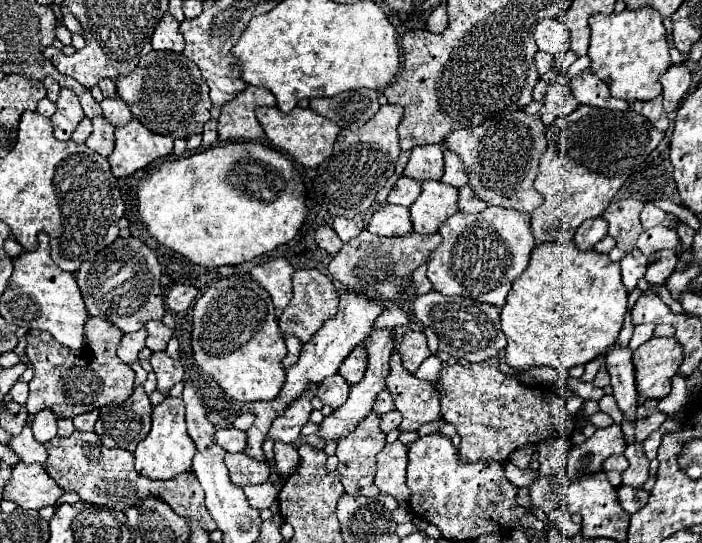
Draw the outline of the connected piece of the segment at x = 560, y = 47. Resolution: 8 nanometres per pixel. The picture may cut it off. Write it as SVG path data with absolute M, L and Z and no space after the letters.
M542 19L534 27L534 39L538 49L550 55L560 55L570 49L570 35L560 19Z

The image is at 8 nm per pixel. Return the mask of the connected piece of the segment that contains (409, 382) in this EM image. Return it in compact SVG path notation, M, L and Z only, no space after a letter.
M394 351L390 357L390 373L386 377L386 387L392 393L396 409L402 413L402 423L398 427L404 431L418 431L422 425L440 421L440 399L436 389L428 381L420 381L408 371L404 371L400 355Z

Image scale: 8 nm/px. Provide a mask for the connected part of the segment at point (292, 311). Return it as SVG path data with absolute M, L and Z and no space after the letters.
M298 269L298 271L294 271L292 287L294 287L294 291L292 291L294 295L292 295L290 303L286 305L286 309L282 311L282 315L278 319L278 327L284 335L294 335L302 343L306 343L324 325L326 319L332 319L336 315L338 293L336 293L334 283L324 273L320 273L318 269Z

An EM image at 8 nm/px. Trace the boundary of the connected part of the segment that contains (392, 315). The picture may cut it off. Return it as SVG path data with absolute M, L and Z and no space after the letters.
M394 305L394 307L388 307L384 309L384 313L374 321L372 325L372 331L374 329L394 329L398 325L406 325L410 319L408 315L400 309L400 305Z

